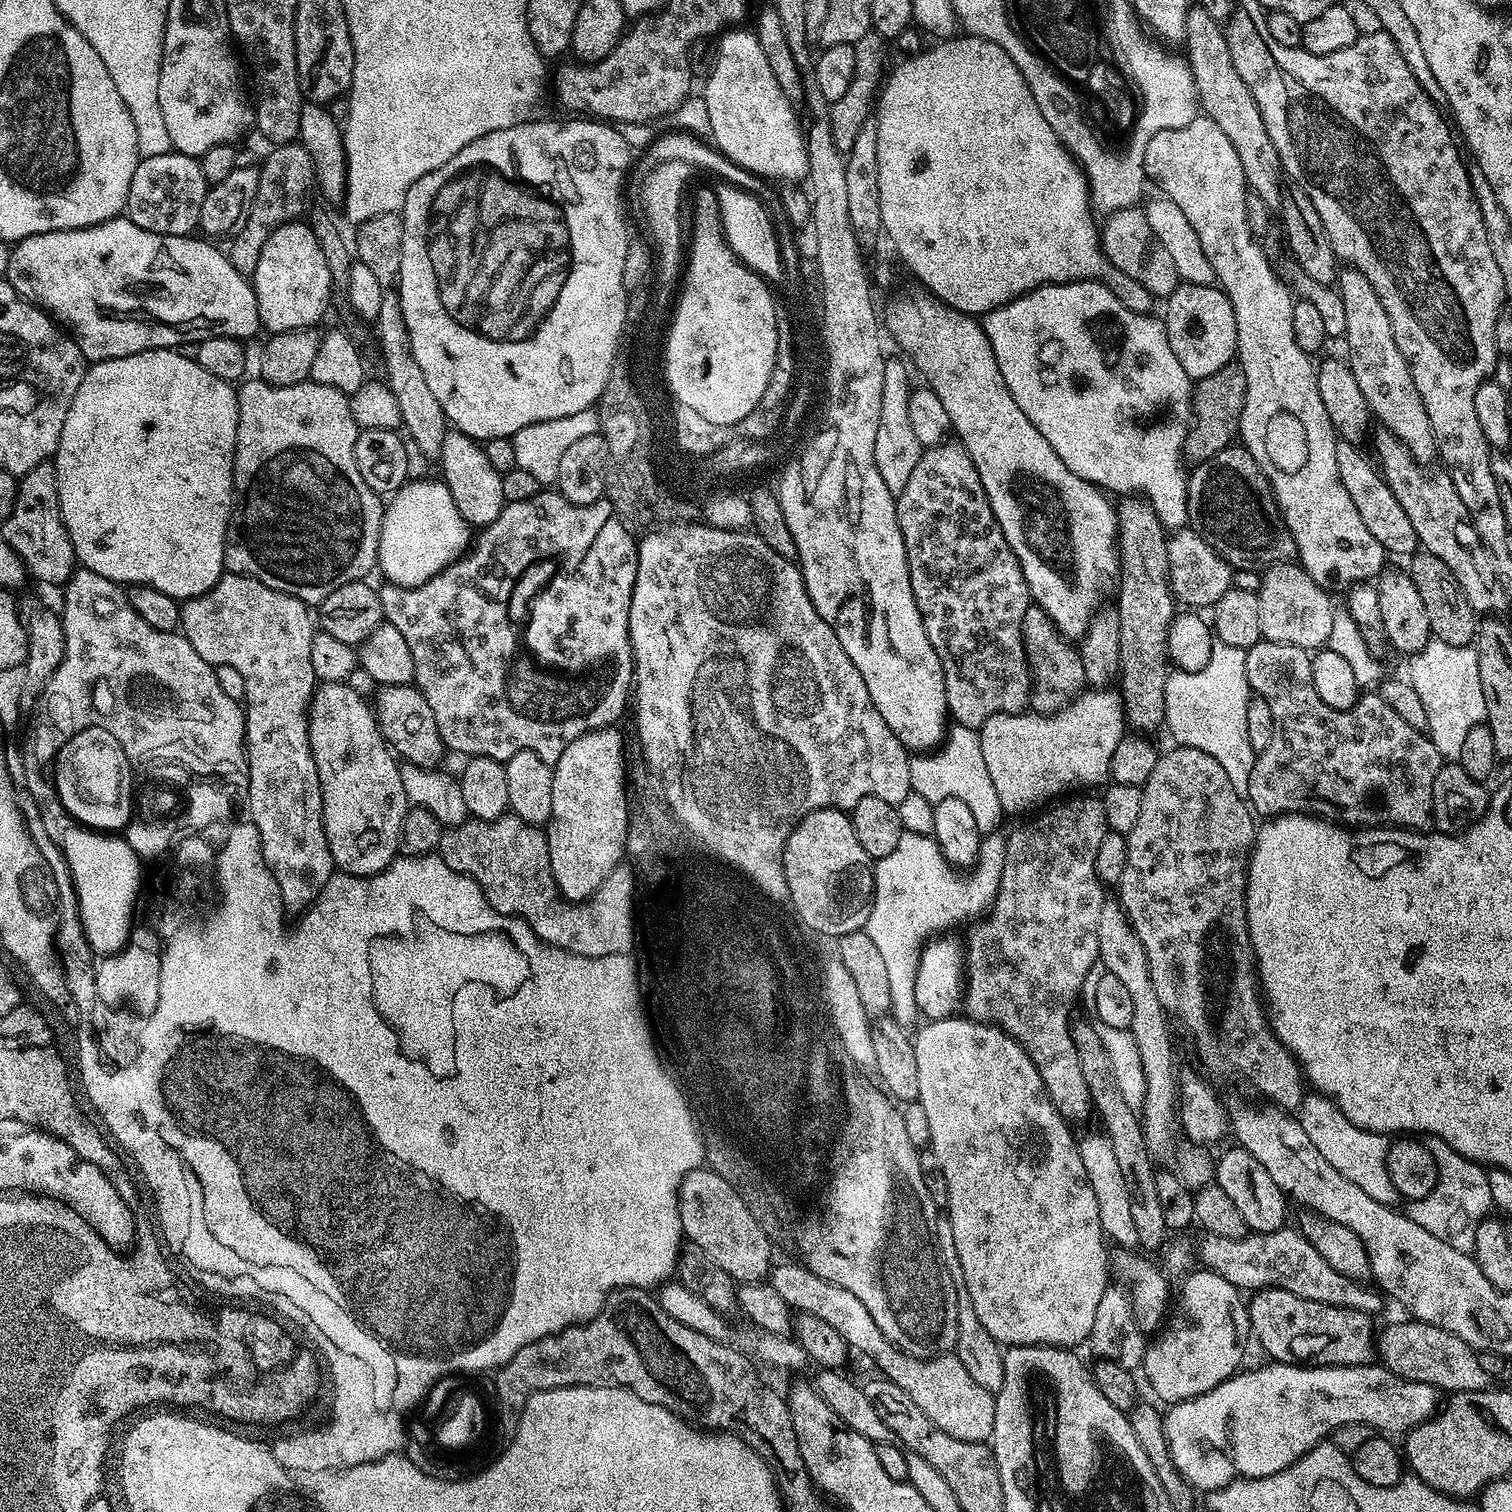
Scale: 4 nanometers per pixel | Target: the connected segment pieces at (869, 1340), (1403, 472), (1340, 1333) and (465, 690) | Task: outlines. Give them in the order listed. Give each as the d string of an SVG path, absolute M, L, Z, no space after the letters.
M776 1262L770 1269L771 1286L778 1292L782 1302L788 1304L789 1309L815 1314L818 1318L822 1318L822 1322L834 1326L834 1330L838 1330L838 1334L842 1334L849 1349L853 1353L861 1352L862 1355L869 1356L880 1367L881 1372L879 1373L885 1379L902 1386L902 1390L906 1390L906 1394L910 1394L910 1398L914 1398L914 1406L918 1406L918 1410L922 1410L922 1414L926 1414L926 1418L930 1418L930 1422L934 1422L934 1426L938 1430L942 1430L962 1442L982 1444L991 1441L994 1430L996 1397L990 1390L978 1386L978 1382L974 1382L974 1378L970 1378L970 1373L966 1371L966 1366L962 1366L960 1359L954 1354L949 1354L936 1356L933 1360L919 1360L906 1354L902 1349L895 1348L886 1338L886 1334L882 1334L882 1330L878 1330L878 1322L874 1322L874 1318L870 1318L866 1306L862 1306L860 1299L854 1298L854 1294L850 1294L850 1290L842 1290L842 1286L834 1286L834 1282L826 1282L826 1278L818 1278L818 1274L808 1271L803 1263L795 1263L780 1264L780 1262Z
M1383 426L1377 429L1377 432L1375 429L1370 436L1373 452L1371 455L1380 475L1390 486L1394 498L1398 498L1402 510L1406 510L1406 518L1410 518L1410 526L1414 526L1419 547L1434 554L1434 558L1442 558L1442 562L1446 562L1466 602L1470 602L1477 614L1507 613L1510 607L1501 583L1494 576L1493 565L1490 563L1491 554L1483 548L1472 525L1472 516L1466 506L1462 506L1462 498L1458 498L1458 490L1454 490L1454 482L1448 477L1448 473L1437 470L1431 476L1429 469L1413 458L1408 447L1398 440L1391 430Z
M1261 1288L1251 1296L1247 1301L1251 1335L1272 1355L1269 1357L1273 1361L1333 1368L1366 1364L1373 1359L1373 1317L1369 1313L1310 1302L1281 1288Z
M541 490L538 494L534 494L534 498L526 498L526 502L507 502L504 509L498 514L498 518L494 518L494 522L489 524L475 537L474 543L469 547L467 553L460 557L452 564L441 570L438 574L434 574L432 578L426 582L422 582L413 588L400 588L397 584L389 584L387 582L379 585L380 601L382 602L382 610L384 611L384 620L389 624L398 626L398 630L402 634L402 638L406 638L406 646L410 646L410 654L414 654L414 670L416 678L415 687L420 689L420 693L426 698L426 702L430 702L430 710L434 710L434 722L438 722L438 734L442 738L445 749L449 753L465 752L465 757L473 756L489 756L501 762L507 762L511 756L518 754L522 750L530 750L534 754L538 754L538 758L542 758L542 762L555 766L558 758L562 758L562 750L566 750L566 746L570 746L570 742L574 742L574 738L578 738L582 733L589 732L595 728L606 728L617 723L616 719L624 712L624 706L629 705L630 689L634 684L634 661L632 659L632 643L630 642L630 634L628 633L628 619L630 618L630 602L632 601L632 591L634 590L634 582L636 581L636 557L638 549L637 537L632 537L628 533L629 525L618 515L612 503L607 498L595 500L592 504L586 506L578 506L572 504L558 490Z

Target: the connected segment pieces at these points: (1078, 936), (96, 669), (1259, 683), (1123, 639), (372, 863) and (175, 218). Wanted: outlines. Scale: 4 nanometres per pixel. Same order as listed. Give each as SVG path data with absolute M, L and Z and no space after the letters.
M1088 794L1077 795L1077 800L1068 798L1063 802L1056 802L1051 806L1045 807L1039 814L1032 816L1034 818L1029 824L1024 824L1021 828L1014 829L1012 836L1009 835L1007 837L1006 866L1002 870L1002 882L996 895L995 905L983 919L976 922L981 922L981 924L974 925L968 932L968 944L966 940L966 987L962 997L963 1011L968 1011L965 1012L967 1019L980 1020L984 1024L994 1024L996 1027L1001 1028L1003 1032L1009 1032L1030 1054L1030 1058L1038 1066L1038 1072L1042 1074L1042 1080L1050 1094L1050 1098L1054 1102L1054 1106L1063 1114L1064 1119L1069 1122L1084 1120L1088 1115L1091 1117L1094 1112L1090 1090L1086 1086L1086 1077L1082 1074L1082 1065L1078 1060L1078 1050L1074 1046L1074 1038L1072 1037L1074 1023L1072 1003L1079 998L1080 991L1084 988L1084 979L1091 974L1092 967L1097 967L1100 959L1100 951L1098 950L1098 918L1102 918L1102 906L1106 899L1106 893L1104 893L1106 888L1101 883L1098 873L1096 873L1096 859L1103 839L1109 834L1103 799L1099 795L1084 795Z
M83 566L77 567L67 584L63 585L62 592L64 592L64 609L59 609L58 615L64 631L64 657L54 670L52 677L45 682L43 690L35 701L36 717L33 718L32 725L28 728L29 734L71 738L72 732L80 736L84 728L88 728L88 736L92 736L92 732L96 732L96 736L108 736L108 732L112 732L112 739L116 736L124 736L124 740L118 743L123 745L127 758L132 760L133 765L176 763L184 768L192 767L196 772L209 772L210 775L217 776L218 779L225 780L228 784L243 785L248 779L248 762L244 759L244 709L241 701L230 698L228 694L222 694L222 686L218 686L215 667L206 663L198 654L198 650L194 650L194 646L190 646L188 639L179 631L154 630L154 626L142 622L142 618L134 614L125 589L113 580L102 578L102 574L94 574L94 570Z
M1263 638L1246 650L1246 678L1249 689L1255 695L1266 698L1266 702L1270 702L1270 710L1273 711L1274 717L1274 738L1270 738L1270 746L1266 746L1266 750L1258 753L1254 766L1250 770L1250 786L1246 799L1257 817L1271 818L1303 814L1323 818L1340 826L1355 826L1360 830L1369 826L1391 826L1409 830L1428 830L1433 827L1434 774L1438 774L1442 763L1440 754L1429 735L1414 730L1414 726L1410 726L1410 722L1406 722L1406 718L1401 718L1397 712L1390 710L1390 706L1386 706L1386 702L1379 694L1361 695L1359 702L1350 710L1334 710L1330 706L1326 706L1326 702L1322 702L1322 698L1318 698L1318 690L1314 690L1312 656L1309 649L1286 642L1270 642Z
M1128 494L1119 501L1116 510L1116 527L1118 529L1118 559L1120 575L1118 589L1120 597L1116 600L1114 611L1116 621L1120 623L1120 674L1118 692L1123 697L1124 716L1127 727L1133 733L1152 732L1164 724L1166 710L1166 682L1170 671L1168 654L1168 631L1178 615L1178 601L1172 595L1172 584L1168 581L1168 537L1164 524L1148 501L1136 494Z
M346 682L321 683L308 708L308 745L318 770L322 790L322 822L333 865L351 876L373 876L386 870L386 866L390 866L400 852L402 822L410 805L406 789L402 787L400 764L376 725L373 705Z
M175 150L143 157L136 164L134 178L130 178L126 219L154 234L186 236L195 233L209 187L197 157Z

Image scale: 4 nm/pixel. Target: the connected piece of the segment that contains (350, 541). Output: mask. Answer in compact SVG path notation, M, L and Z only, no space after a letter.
M248 378L239 385L236 401L238 402L238 430L236 431L234 470L232 471L232 491L234 493L234 499L232 502L232 516L228 520L228 533L226 534L226 542L224 543L225 569L227 569L228 572L236 572L240 576L254 578L258 582L270 586L270 590L278 590L282 594L290 594L306 605L319 606L326 597L330 594L334 594L334 590L338 590L338 586L346 586L355 580L364 580L365 577L367 577L367 572L370 571L371 568L375 569L378 564L376 555L378 554L378 546L380 545L380 527L382 526L382 518L384 517L386 504L382 499L381 493L370 490L370 486L366 486L366 481L363 480L362 474L358 474L358 462L354 462L354 446L356 445L356 439L360 437L361 429L357 428L354 422L354 414L348 405L349 397L343 392L334 390L334 386L322 386L311 378L304 380L300 384L295 384L294 386L274 386L273 384L267 384L266 381L259 378L253 378L253 380Z

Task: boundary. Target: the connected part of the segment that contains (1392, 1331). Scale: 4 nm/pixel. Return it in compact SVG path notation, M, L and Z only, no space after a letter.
M1415 1318L1405 1321L1405 1324L1390 1325L1381 1336L1379 1333L1378 1360L1383 1367L1410 1382L1426 1382L1444 1394L1482 1392L1489 1387L1490 1377L1482 1366L1478 1366L1476 1349L1450 1334L1450 1330L1442 1330Z

